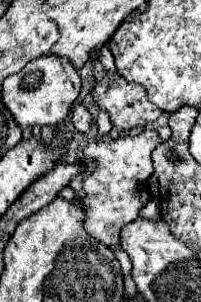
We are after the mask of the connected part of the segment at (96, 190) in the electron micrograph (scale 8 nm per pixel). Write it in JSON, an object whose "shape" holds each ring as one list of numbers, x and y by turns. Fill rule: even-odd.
{"shape":[[145,128,137,136,121,136,113,142,97,140,93,144,87,144,83,150,85,159,91,159,89,168,83,172,83,198,81,202,87,208,87,220,85,230,97,238,99,242,113,246,119,244,119,232,125,224,133,222,141,208,149,202,149,190,147,180,153,174,153,162,151,152,157,144,163,140,159,138,155,128]]}

